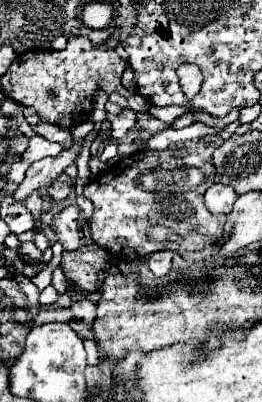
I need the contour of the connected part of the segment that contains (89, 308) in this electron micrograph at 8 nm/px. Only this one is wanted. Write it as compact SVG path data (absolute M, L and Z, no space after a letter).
M69 292L69 296L73 298L73 304L71 304L71 310L75 312L75 316L77 316L77 320L81 320L83 324L87 324L89 328L91 328L91 324L93 324L93 320L95 320L95 304L93 302L89 302L89 300L83 300L83 302L77 302L75 300L75 294L73 292Z

